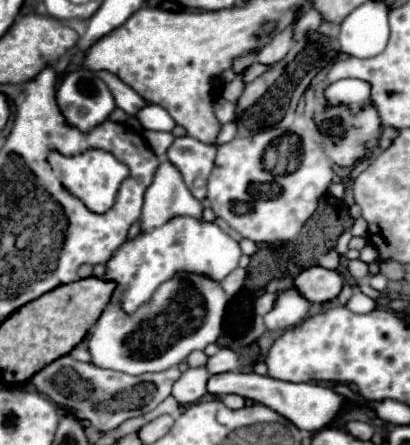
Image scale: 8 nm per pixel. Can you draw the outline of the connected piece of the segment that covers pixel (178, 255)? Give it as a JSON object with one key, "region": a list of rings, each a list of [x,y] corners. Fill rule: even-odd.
{"region":[[[172,218],[162,228],[138,234],[134,240],[124,242],[114,258],[106,264],[108,272],[102,276],[104,280],[114,280],[120,286],[120,298],[124,312],[132,314],[138,306],[146,304],[154,290],[180,270],[188,272],[202,272],[214,280],[224,280],[240,260],[242,252],[234,238],[230,238],[218,224],[212,222],[198,222],[194,218]]]}

